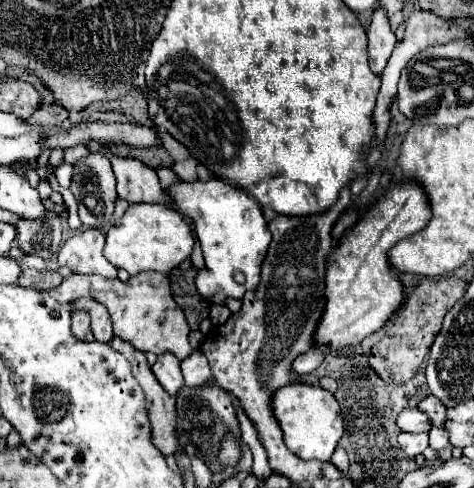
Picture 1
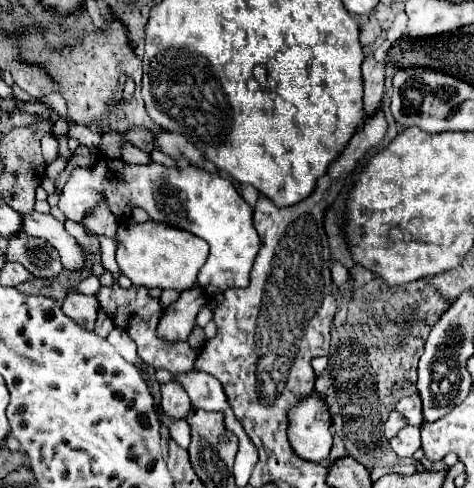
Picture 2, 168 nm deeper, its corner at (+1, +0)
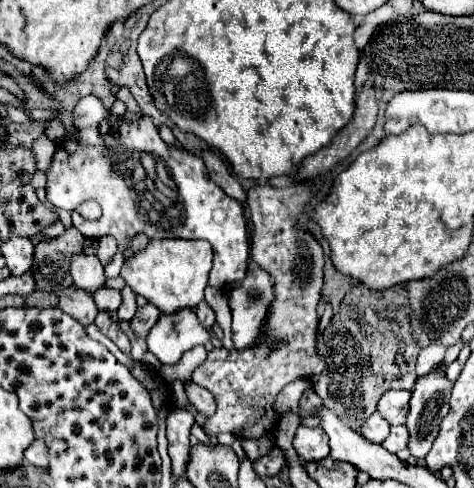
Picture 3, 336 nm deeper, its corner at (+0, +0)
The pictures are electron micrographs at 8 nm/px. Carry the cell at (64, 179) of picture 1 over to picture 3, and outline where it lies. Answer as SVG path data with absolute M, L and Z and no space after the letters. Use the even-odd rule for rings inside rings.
M87 95L77 101L73 107L73 121L77 131L69 133L61 143L57 143L55 155L45 171L47 175L47 201L53 203L57 209L71 211L73 227L87 239L101 239L105 235L115 237L117 247L121 253L127 253L131 249L131 241L135 235L145 233L149 239L205 239L213 247L213 269L209 275L211 287L223 287L227 283L241 281L247 273L247 261L249 261L249 235L247 235L247 223L245 223L245 209L235 199L227 197L221 187L217 187L209 173L205 163L199 155L193 155L185 149L179 149L177 145L169 145L159 137L157 127L153 125L153 119L149 115L139 115L133 121L127 121L121 115L113 115L111 109L103 107L103 101L97 95ZM99 123L109 123L109 133L99 133ZM93 199L101 205L103 215L97 221L83 219L75 207L83 201Z

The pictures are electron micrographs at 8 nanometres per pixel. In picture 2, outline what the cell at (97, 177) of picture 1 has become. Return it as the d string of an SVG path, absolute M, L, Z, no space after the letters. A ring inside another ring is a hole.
M98 205L92 213L88 213L88 217L84 217L82 225L86 229L90 229L92 233L114 237L116 227L118 227L118 219L112 215L108 205Z

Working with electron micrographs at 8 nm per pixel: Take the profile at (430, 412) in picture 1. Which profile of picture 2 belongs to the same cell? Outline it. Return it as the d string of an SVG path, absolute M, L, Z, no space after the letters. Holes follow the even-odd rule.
M412 395L412 397L404 397L400 399L400 403L396 405L396 409L408 419L410 425L420 427L424 423L424 415L422 415L422 405L420 405L420 397Z

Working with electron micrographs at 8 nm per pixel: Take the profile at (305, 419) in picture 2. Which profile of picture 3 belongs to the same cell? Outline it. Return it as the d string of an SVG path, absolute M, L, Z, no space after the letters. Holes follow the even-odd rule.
M299 427L293 439L293 447L303 461L321 461L329 455L329 439L321 429Z

